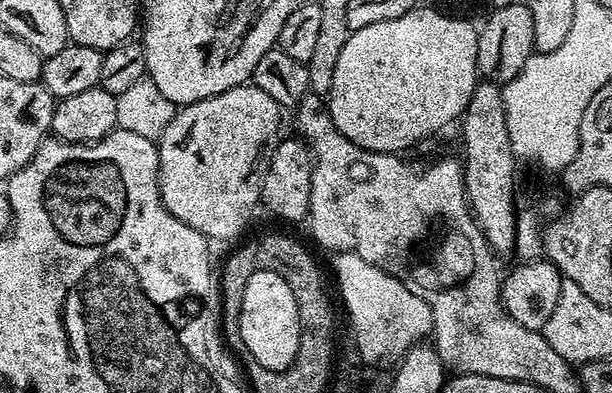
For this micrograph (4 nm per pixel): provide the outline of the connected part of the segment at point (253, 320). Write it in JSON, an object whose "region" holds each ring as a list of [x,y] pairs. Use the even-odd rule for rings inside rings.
{"region":[[[256,271],[248,279],[248,287],[244,287],[242,302],[238,308],[238,330],[240,339],[244,339],[244,347],[248,347],[250,357],[256,359],[260,367],[268,367],[268,371],[284,371],[296,359],[300,347],[300,311],[296,303],[296,295],[292,295],[292,287],[276,271]]]}

